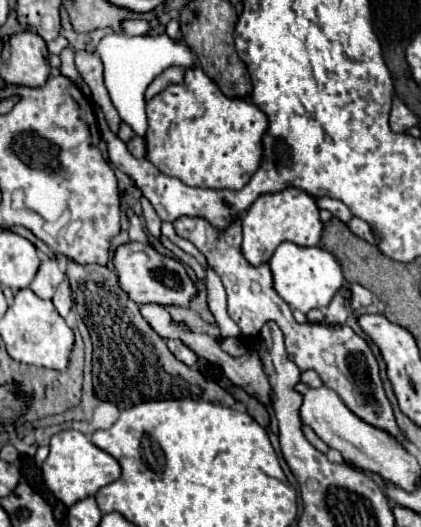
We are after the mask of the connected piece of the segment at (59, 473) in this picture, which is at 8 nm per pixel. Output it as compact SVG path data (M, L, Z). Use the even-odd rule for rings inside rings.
M67 429L51 437L51 451L43 463L43 479L53 495L67 507L95 495L101 487L117 481L121 477L121 465L109 453L93 445L83 433Z

